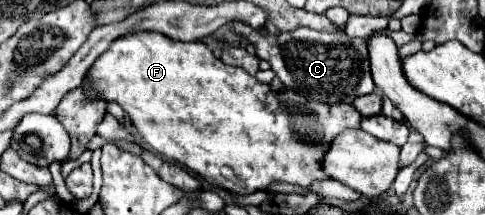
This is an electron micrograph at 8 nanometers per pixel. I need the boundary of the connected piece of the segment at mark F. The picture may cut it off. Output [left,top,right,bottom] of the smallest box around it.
[85,32,361,196]

